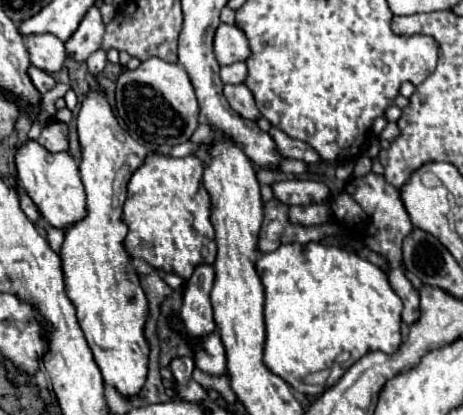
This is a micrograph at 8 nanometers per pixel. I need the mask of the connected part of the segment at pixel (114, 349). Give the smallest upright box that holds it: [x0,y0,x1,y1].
[62,90,150,396]

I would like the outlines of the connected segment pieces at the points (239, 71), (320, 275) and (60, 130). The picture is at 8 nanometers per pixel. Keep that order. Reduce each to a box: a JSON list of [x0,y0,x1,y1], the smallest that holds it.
[[220,62,246,84],[256,242,402,396],[38,120,68,152]]

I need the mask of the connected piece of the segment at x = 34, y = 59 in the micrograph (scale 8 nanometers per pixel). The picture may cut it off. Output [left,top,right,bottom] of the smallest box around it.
[24,34,66,74]

